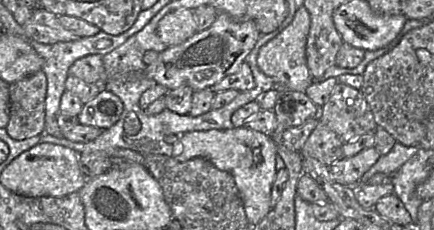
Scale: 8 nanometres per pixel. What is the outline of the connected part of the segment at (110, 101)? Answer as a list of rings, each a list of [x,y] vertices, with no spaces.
[[[103,90],[83,105],[77,119],[81,125],[106,130],[120,119],[123,110],[122,100],[114,93]]]

